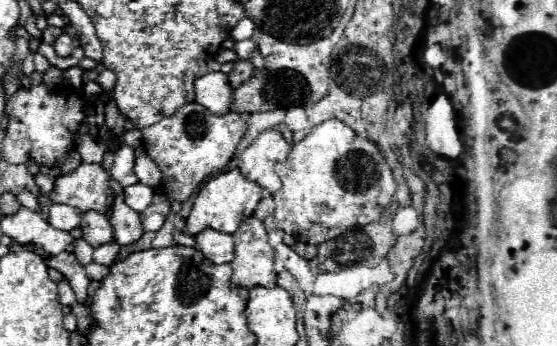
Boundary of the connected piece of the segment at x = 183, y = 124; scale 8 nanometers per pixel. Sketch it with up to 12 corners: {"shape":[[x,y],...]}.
{"shape":[[197,102],[143,130],[161,190],[185,202],[229,164],[247,122]]}

